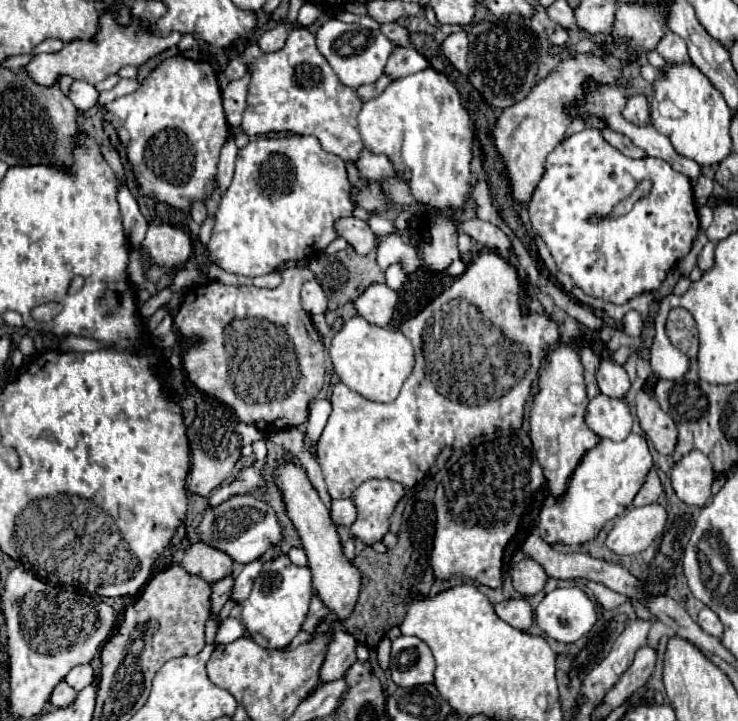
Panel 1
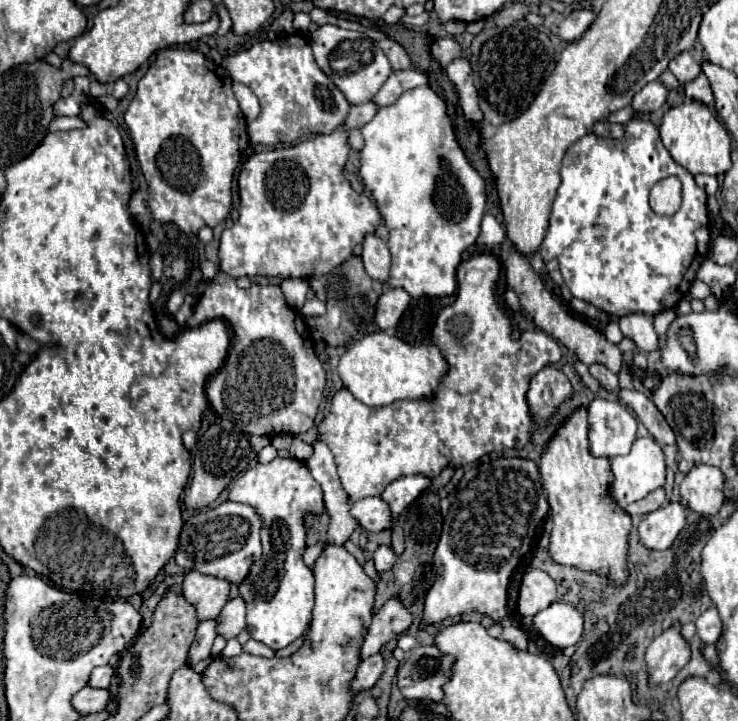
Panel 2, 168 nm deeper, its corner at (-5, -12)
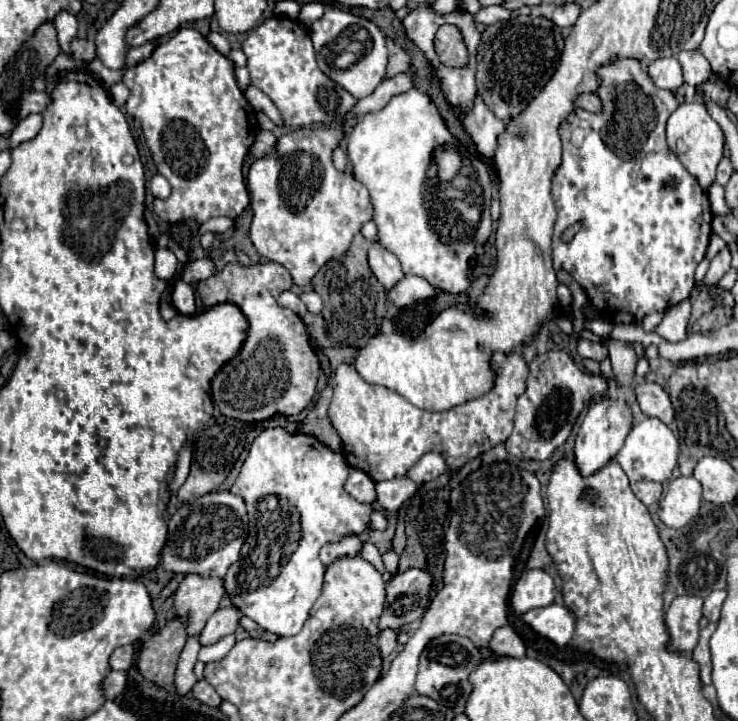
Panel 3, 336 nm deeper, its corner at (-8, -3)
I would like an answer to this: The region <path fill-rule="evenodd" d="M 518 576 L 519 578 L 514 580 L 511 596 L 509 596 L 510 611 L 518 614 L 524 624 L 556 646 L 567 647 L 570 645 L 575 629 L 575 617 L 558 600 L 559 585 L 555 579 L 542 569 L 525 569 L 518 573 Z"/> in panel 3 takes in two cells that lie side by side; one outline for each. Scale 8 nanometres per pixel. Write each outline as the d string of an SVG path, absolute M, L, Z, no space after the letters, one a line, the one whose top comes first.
M525 569L518 573L519 578L514 580L509 596L510 611L515 612L518 616L522 616L532 609L540 607L549 607L559 599L559 585L555 579L551 577L547 571L542 569Z
M559 600L549 607L527 611L520 618L539 636L550 640L556 646L567 647L570 645L575 629L575 617Z

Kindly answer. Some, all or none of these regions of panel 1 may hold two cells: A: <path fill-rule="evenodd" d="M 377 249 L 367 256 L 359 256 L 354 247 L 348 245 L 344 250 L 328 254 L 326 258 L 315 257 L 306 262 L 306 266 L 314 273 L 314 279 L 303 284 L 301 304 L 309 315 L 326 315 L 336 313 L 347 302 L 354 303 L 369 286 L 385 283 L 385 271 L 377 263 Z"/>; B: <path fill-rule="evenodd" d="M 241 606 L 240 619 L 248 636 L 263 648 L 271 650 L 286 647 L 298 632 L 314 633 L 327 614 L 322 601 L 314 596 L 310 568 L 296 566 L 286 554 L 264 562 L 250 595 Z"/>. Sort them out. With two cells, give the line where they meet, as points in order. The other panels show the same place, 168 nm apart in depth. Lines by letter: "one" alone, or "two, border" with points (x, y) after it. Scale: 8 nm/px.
A: two, border (315, 278), (315, 281), (327, 297), (328, 311)
B: two, border (313, 595), (309, 601), (305, 618), (300, 626), (301, 630)

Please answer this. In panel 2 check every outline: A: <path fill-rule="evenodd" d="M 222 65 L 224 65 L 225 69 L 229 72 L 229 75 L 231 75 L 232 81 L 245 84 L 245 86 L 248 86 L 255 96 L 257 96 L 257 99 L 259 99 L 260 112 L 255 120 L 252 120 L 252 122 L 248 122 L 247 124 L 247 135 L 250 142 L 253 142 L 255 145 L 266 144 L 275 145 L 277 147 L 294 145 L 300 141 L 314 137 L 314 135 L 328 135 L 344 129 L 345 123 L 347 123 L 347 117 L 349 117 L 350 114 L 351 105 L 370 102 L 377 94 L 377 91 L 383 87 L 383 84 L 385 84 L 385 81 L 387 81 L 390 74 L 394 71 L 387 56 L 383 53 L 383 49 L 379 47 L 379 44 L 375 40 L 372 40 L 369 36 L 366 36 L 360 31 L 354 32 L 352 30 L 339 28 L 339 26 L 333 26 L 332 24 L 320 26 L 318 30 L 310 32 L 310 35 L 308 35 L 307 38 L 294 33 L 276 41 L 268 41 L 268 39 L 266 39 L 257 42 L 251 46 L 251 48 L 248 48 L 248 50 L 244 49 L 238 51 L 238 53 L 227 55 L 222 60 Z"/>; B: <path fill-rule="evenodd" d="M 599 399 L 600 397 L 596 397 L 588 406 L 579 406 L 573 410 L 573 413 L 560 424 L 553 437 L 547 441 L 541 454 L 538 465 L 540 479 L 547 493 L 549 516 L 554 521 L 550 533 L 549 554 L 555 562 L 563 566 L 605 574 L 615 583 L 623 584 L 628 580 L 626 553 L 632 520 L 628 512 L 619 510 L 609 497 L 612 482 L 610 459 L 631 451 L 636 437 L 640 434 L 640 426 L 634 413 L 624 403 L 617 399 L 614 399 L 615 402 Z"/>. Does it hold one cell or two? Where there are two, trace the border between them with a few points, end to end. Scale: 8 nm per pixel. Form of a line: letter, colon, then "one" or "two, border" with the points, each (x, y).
A: two, border (307, 38), (315, 62), (352, 104)
B: two, border (588, 406), (588, 446), (594, 455), (609, 459)

